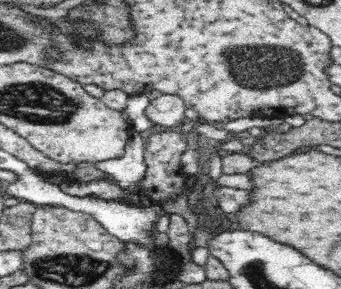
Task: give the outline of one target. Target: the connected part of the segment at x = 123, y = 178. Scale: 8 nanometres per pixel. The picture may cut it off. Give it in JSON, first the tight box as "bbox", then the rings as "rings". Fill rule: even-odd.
{"bbox":[97,131,146,193],"rings":[[[129,131],[124,156],[97,162],[97,167],[113,174],[119,180],[119,186],[126,192],[132,193],[132,189],[128,189],[128,186],[134,184],[136,180],[140,180],[146,170],[144,164],[145,142],[140,133]]]}

